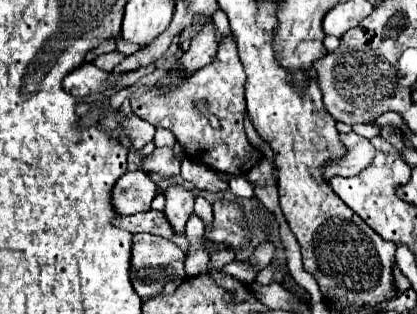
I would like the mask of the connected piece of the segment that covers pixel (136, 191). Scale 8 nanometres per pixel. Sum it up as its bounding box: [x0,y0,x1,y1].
[112,170,160,216]

